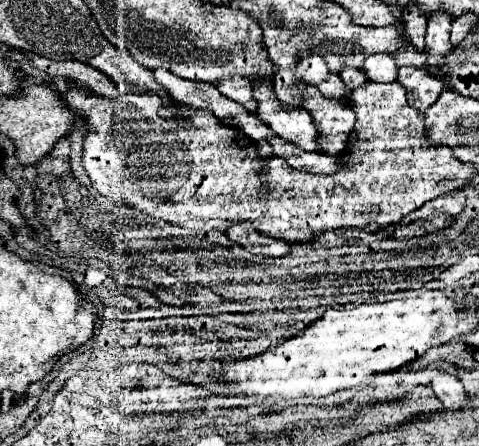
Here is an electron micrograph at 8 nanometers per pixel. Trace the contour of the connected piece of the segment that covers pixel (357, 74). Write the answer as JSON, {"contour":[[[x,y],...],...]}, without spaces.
{"contour":[[[344,69],[344,75],[340,75],[340,77],[348,89],[354,89],[356,85],[362,85],[364,81],[368,81],[362,69]]]}

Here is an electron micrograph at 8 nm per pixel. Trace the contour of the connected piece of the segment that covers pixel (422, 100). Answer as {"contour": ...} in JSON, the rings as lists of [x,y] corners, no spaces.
{"contour":[[[400,67],[396,81],[406,89],[408,103],[420,111],[426,111],[444,91],[444,83],[438,77],[416,67]]]}

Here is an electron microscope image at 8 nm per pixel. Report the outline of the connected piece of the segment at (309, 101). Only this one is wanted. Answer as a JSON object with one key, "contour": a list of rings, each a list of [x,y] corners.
{"contour":[[[302,81],[298,83],[298,89],[302,91],[302,107],[312,115],[318,129],[316,145],[320,153],[340,155],[356,123],[356,111],[352,103],[346,97],[324,97],[316,85],[308,85]]]}

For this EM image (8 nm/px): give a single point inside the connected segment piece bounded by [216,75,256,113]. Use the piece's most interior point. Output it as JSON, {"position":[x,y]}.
{"position":[236,87]}

